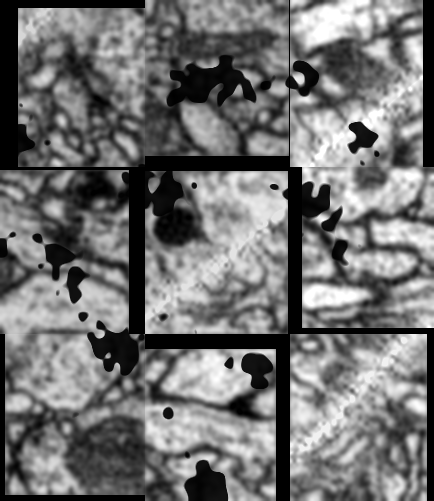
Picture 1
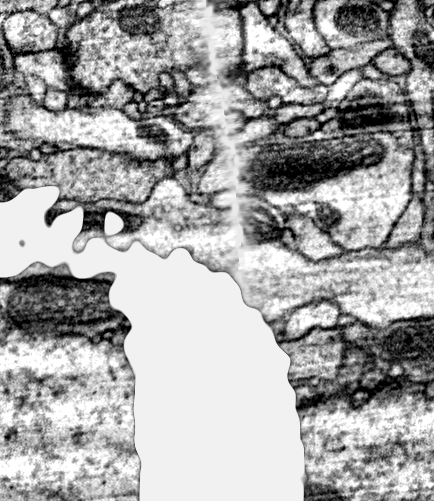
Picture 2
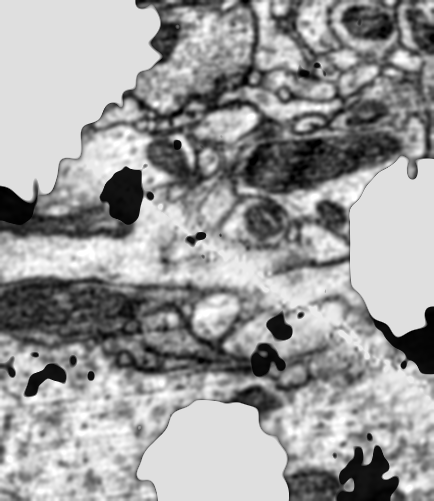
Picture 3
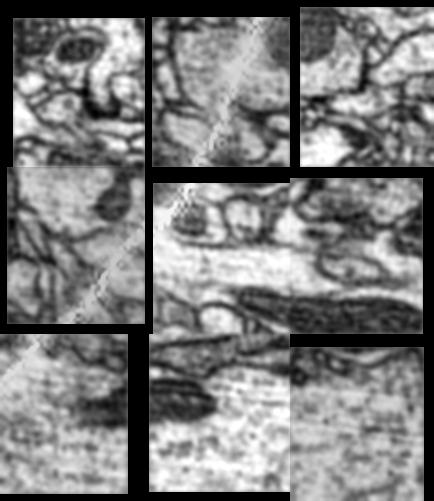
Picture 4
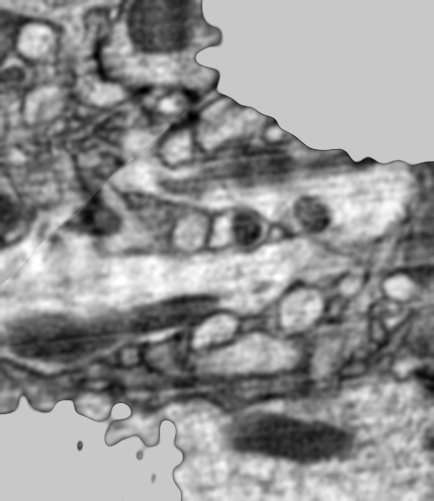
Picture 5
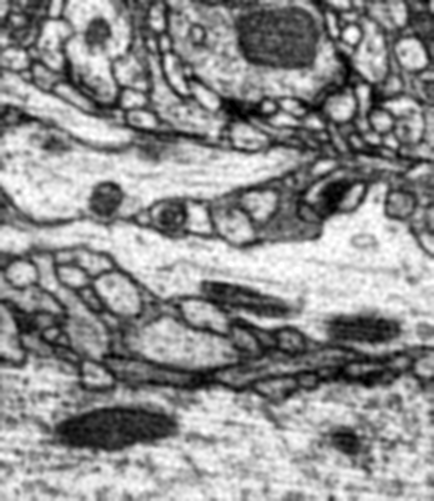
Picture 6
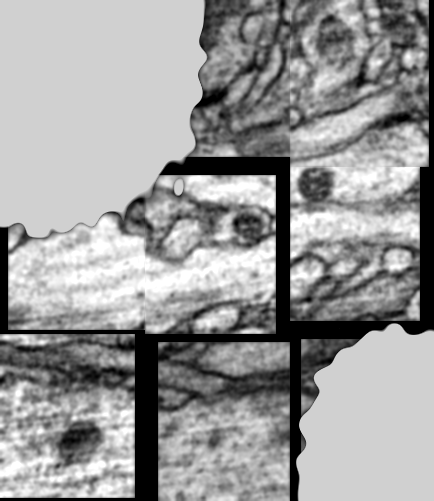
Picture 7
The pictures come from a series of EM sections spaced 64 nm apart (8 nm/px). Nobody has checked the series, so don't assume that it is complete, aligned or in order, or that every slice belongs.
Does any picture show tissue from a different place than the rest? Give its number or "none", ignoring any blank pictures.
1

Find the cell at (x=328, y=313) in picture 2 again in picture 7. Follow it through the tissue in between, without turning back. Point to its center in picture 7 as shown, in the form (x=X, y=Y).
(x=294, y=285)

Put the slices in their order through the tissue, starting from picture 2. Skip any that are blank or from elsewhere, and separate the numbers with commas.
2, 3, 4, 5, 6, 7

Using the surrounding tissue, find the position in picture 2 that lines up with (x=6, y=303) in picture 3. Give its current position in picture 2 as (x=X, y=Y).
(x=13, y=300)

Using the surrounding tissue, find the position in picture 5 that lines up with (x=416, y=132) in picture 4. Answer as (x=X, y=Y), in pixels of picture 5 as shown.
(x=46, y=122)

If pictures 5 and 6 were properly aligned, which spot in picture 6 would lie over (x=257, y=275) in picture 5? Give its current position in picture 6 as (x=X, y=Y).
(x=163, y=262)

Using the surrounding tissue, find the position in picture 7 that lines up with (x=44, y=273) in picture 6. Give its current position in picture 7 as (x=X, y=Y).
(x=375, y=260)

